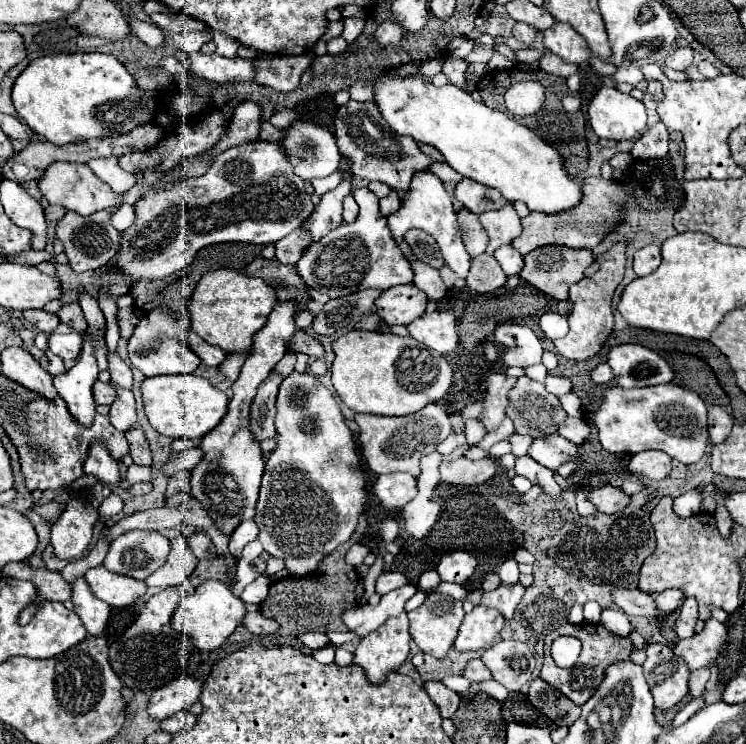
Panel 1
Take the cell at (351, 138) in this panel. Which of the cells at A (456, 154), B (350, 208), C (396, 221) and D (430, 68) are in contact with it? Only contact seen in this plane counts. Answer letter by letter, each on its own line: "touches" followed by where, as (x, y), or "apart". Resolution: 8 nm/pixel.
A: touches (390, 126)
B: apart
C: touches (411, 179)
D: apart

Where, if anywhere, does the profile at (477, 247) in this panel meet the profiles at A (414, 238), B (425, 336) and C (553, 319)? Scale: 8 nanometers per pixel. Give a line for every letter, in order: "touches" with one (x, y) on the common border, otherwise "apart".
A: apart
B: apart
C: apart

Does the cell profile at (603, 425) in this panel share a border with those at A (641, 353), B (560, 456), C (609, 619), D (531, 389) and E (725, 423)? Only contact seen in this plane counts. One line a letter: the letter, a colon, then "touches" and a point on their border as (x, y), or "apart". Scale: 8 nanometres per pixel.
A: touches (640, 386)
B: apart
C: apart
D: apart
E: touches (707, 425)

